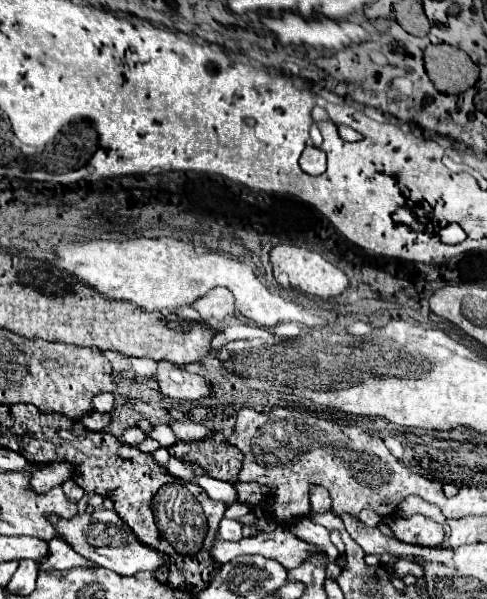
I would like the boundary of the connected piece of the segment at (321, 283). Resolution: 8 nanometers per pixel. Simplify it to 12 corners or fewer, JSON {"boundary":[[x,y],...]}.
{"boundary":[[277,244],[269,252],[281,286],[337,296],[347,276],[317,252]]}

